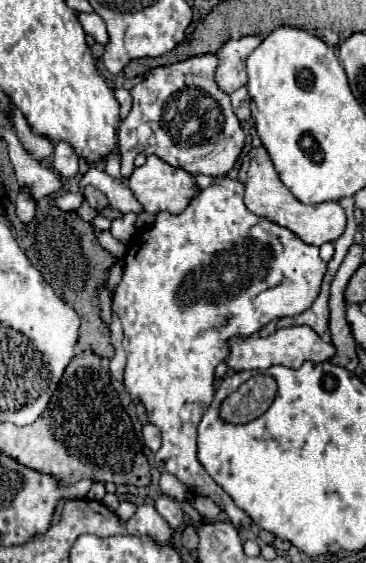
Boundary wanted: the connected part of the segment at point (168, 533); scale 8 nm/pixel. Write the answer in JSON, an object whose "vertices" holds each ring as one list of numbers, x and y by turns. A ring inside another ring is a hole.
{"vertices":[[154,504,138,506,136,520,138,520,138,528,132,528,132,534,138,534,138,536,140,534,148,534,156,544,162,544,162,546,172,542,172,528,156,512]]}

